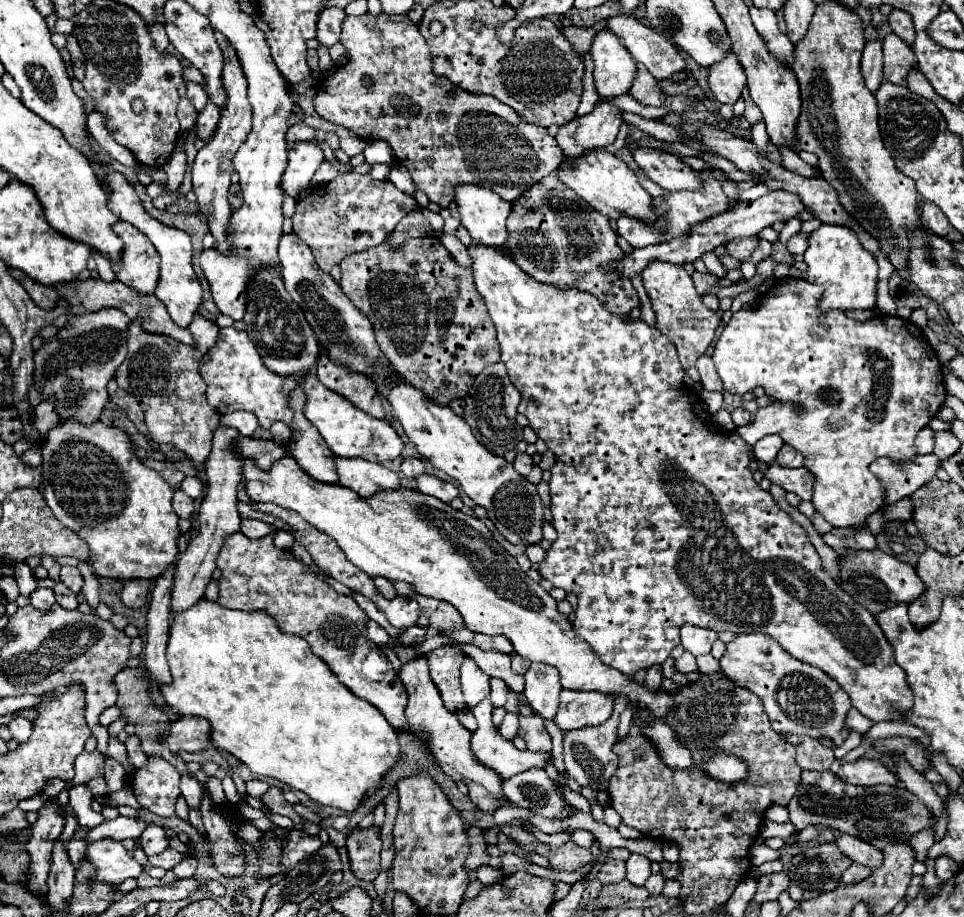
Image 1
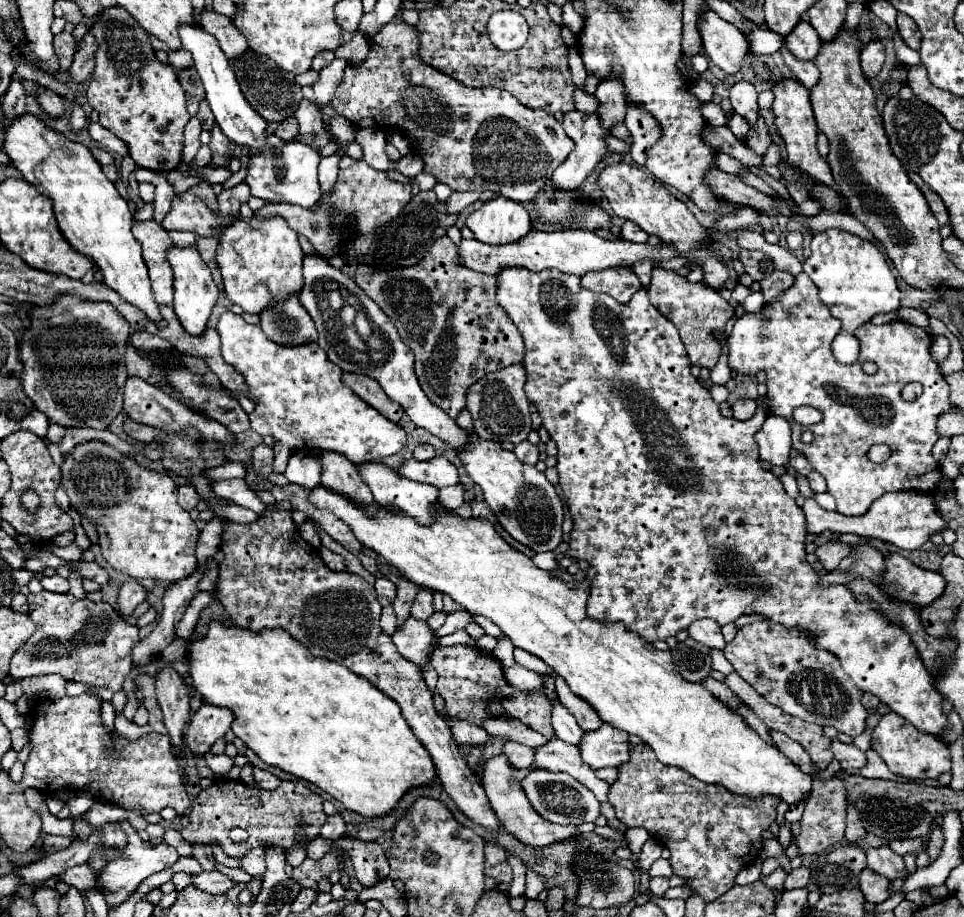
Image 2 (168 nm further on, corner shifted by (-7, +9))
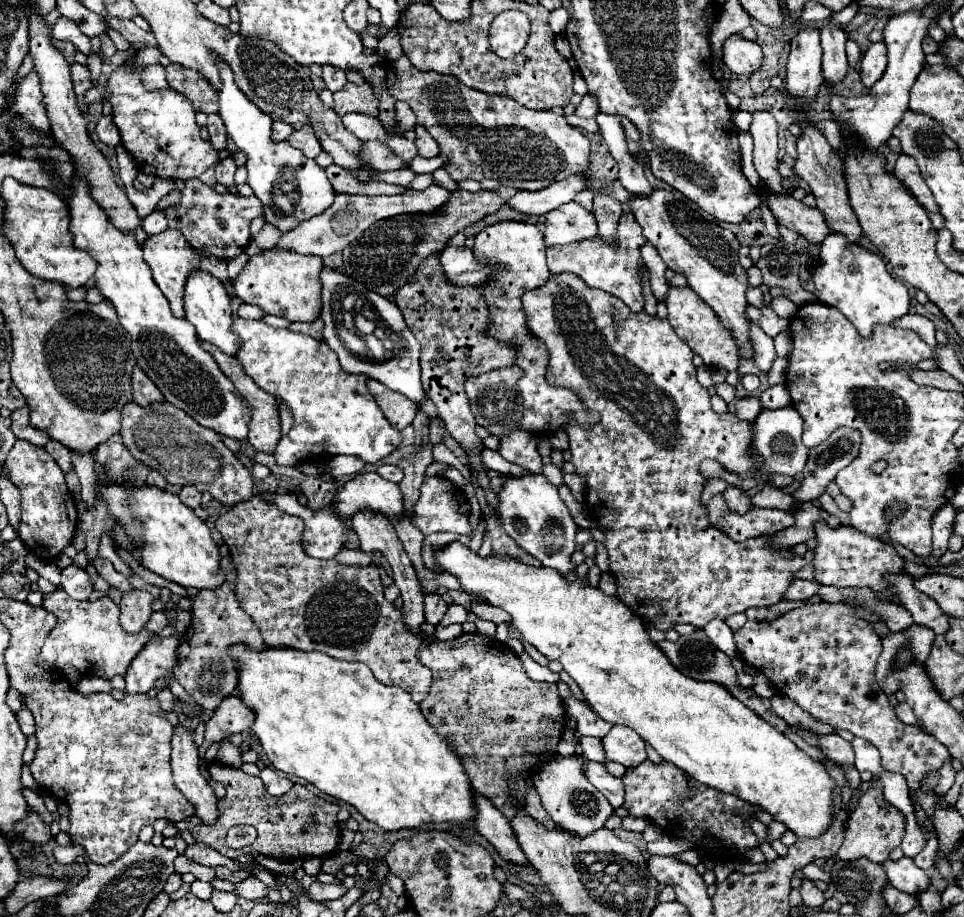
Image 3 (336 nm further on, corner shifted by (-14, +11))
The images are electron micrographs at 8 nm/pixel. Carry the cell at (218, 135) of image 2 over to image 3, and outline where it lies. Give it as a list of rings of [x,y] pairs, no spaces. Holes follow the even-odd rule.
[[[224,158],[216,164],[216,182],[220,182],[226,188],[234,186],[234,172],[236,172],[236,164],[232,158]]]

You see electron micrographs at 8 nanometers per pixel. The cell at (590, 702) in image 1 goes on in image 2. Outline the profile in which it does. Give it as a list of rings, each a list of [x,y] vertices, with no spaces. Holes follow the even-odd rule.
[[[551,668],[547,670],[547,674],[551,674],[553,680],[559,684],[559,700],[567,706],[567,710],[571,710],[571,714],[575,714],[579,726],[581,726],[585,732],[597,730],[597,728],[603,724],[603,720],[599,718],[599,714],[595,714],[595,708],[591,708],[589,702],[585,702],[583,698],[575,696],[575,694],[571,692],[571,688],[567,686],[567,682],[565,682],[559,674],[555,674]]]

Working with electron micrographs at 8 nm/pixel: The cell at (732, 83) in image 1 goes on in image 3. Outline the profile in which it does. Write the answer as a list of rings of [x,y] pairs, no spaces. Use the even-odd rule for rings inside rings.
[[[754,112],[750,134],[754,138],[754,166],[770,194],[790,194],[778,172],[778,132],[770,112]]]

